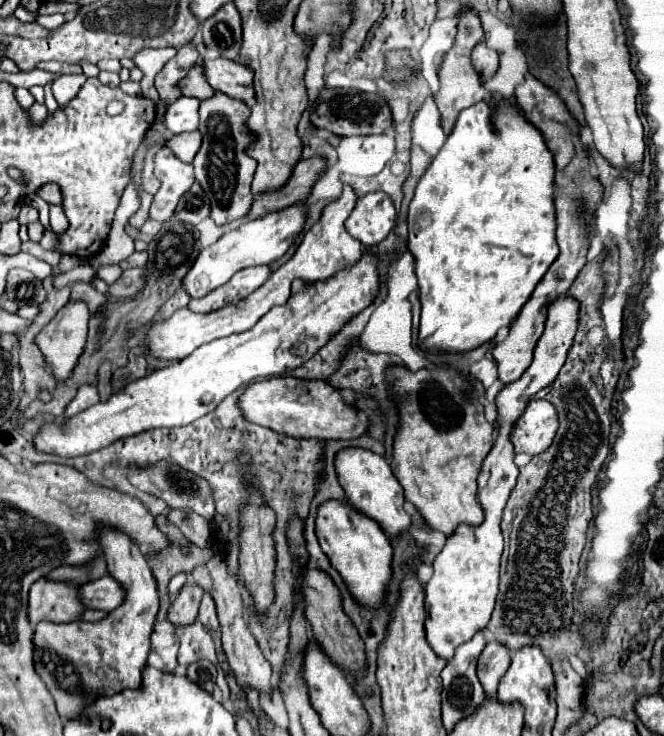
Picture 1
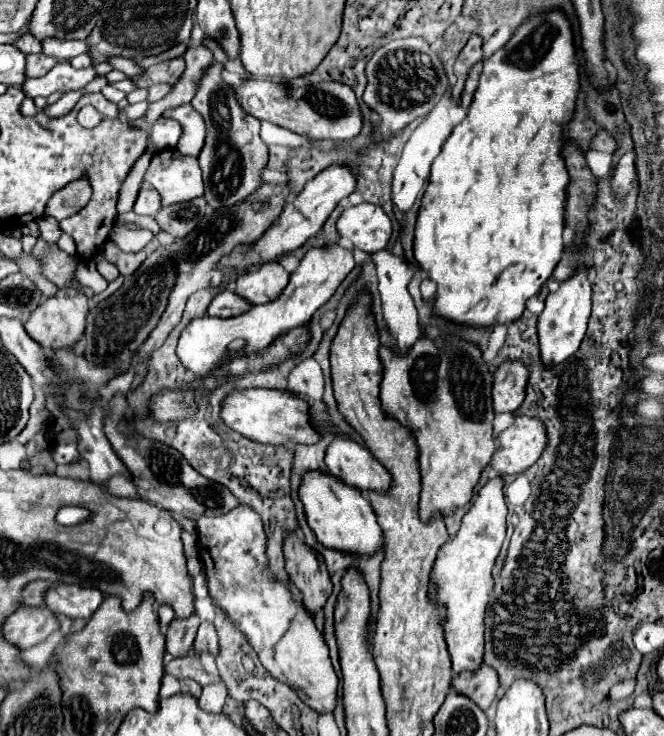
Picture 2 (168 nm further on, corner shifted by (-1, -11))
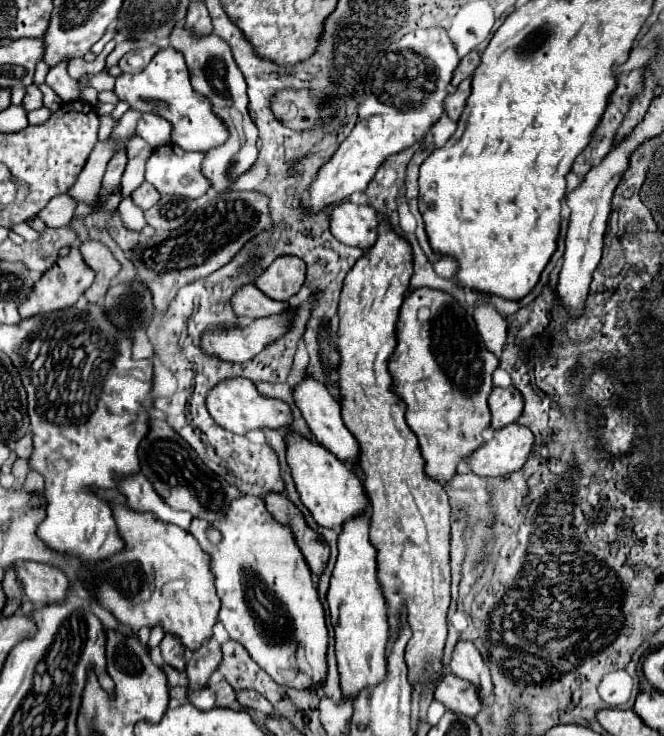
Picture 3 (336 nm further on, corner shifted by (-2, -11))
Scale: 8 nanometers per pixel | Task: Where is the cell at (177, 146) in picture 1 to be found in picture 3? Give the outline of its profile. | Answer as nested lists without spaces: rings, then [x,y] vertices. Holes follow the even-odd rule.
[[[173,47],[161,49],[141,73],[123,73],[121,77],[117,77],[115,93],[121,101],[127,101],[131,109],[139,109],[143,113],[157,113],[165,117],[173,125],[171,141],[185,151],[209,151],[227,139],[227,127],[219,117],[211,113],[209,99],[193,91],[189,83],[185,57]]]

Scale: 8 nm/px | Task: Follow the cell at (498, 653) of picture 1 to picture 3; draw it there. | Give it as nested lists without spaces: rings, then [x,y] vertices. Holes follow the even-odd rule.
[[[445,673],[441,683],[437,683],[435,699],[441,701],[449,711],[467,717],[475,717],[483,709],[477,687],[473,687],[473,683],[465,683],[465,679],[459,679],[453,673]]]

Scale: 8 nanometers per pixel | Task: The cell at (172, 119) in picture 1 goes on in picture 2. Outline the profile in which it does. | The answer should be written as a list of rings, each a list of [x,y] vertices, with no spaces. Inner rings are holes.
[[[160,117],[148,135],[148,145],[154,145],[156,149],[174,149],[180,139],[180,123],[174,119]]]

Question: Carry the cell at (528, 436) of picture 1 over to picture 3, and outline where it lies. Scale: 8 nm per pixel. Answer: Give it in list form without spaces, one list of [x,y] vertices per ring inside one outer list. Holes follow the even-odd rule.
[[[519,423],[495,429],[493,437],[471,453],[465,461],[471,463],[473,473],[481,477],[497,477],[519,471],[533,451],[533,433]]]

